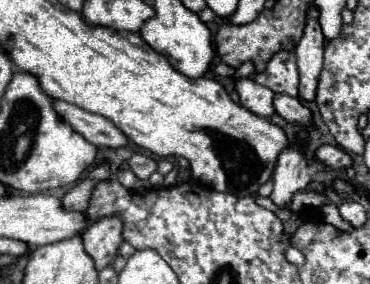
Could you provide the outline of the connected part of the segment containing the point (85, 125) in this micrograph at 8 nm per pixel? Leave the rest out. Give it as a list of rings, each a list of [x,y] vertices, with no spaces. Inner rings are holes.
[[[54,100],[54,110],[60,114],[64,122],[68,122],[80,136],[84,136],[94,146],[122,148],[128,142],[128,138],[110,120],[106,120],[100,114],[86,112],[64,100]]]

